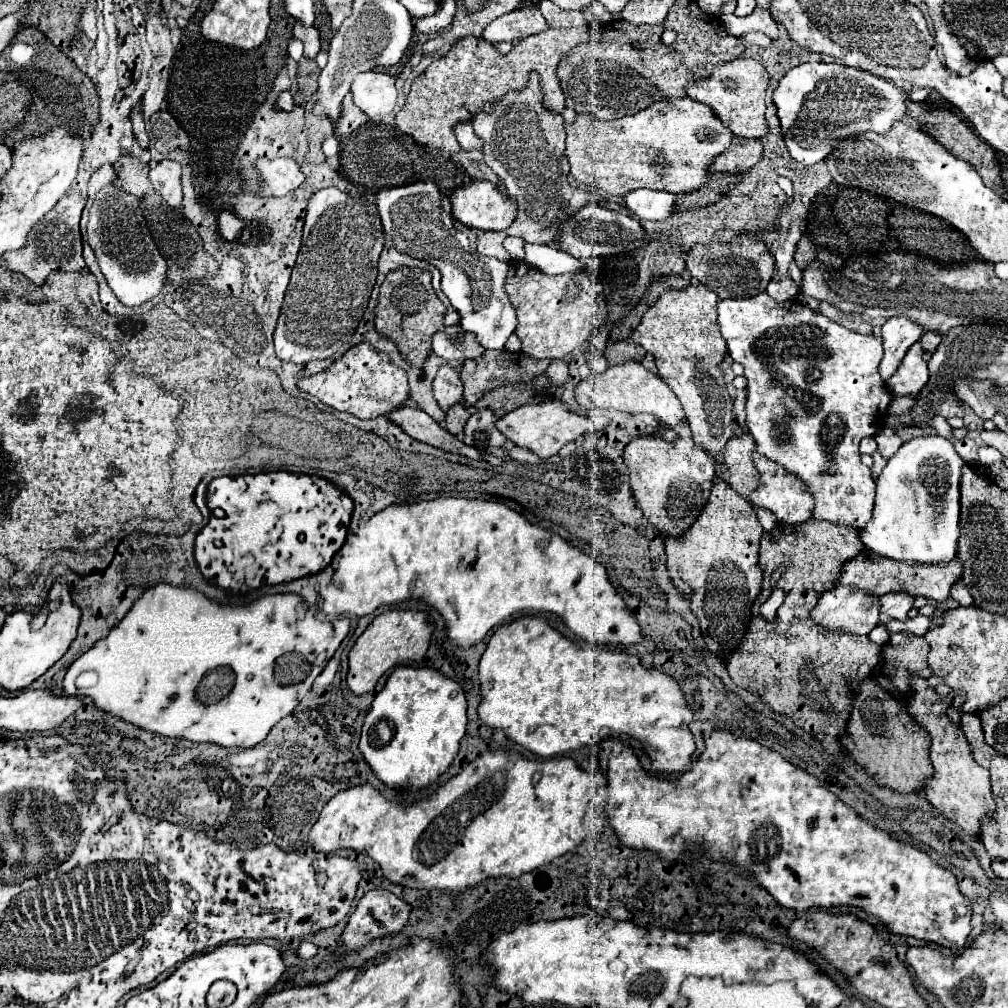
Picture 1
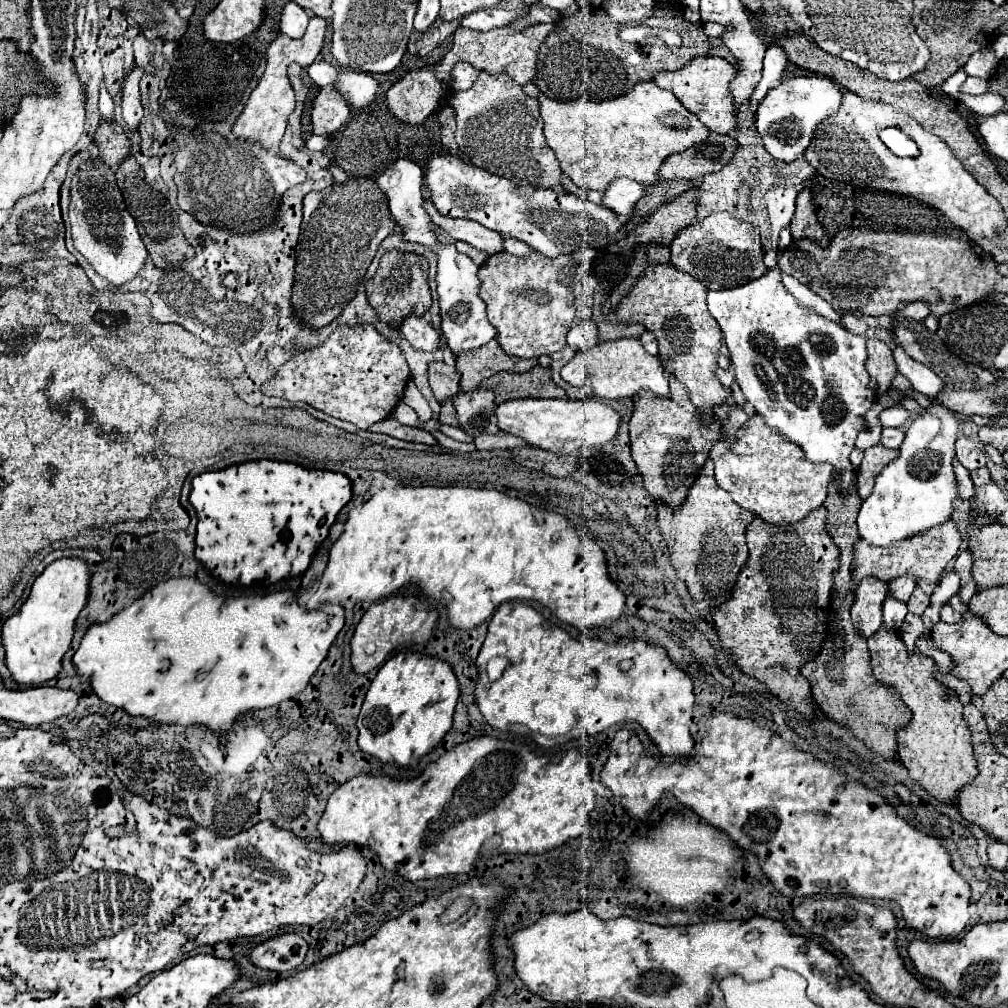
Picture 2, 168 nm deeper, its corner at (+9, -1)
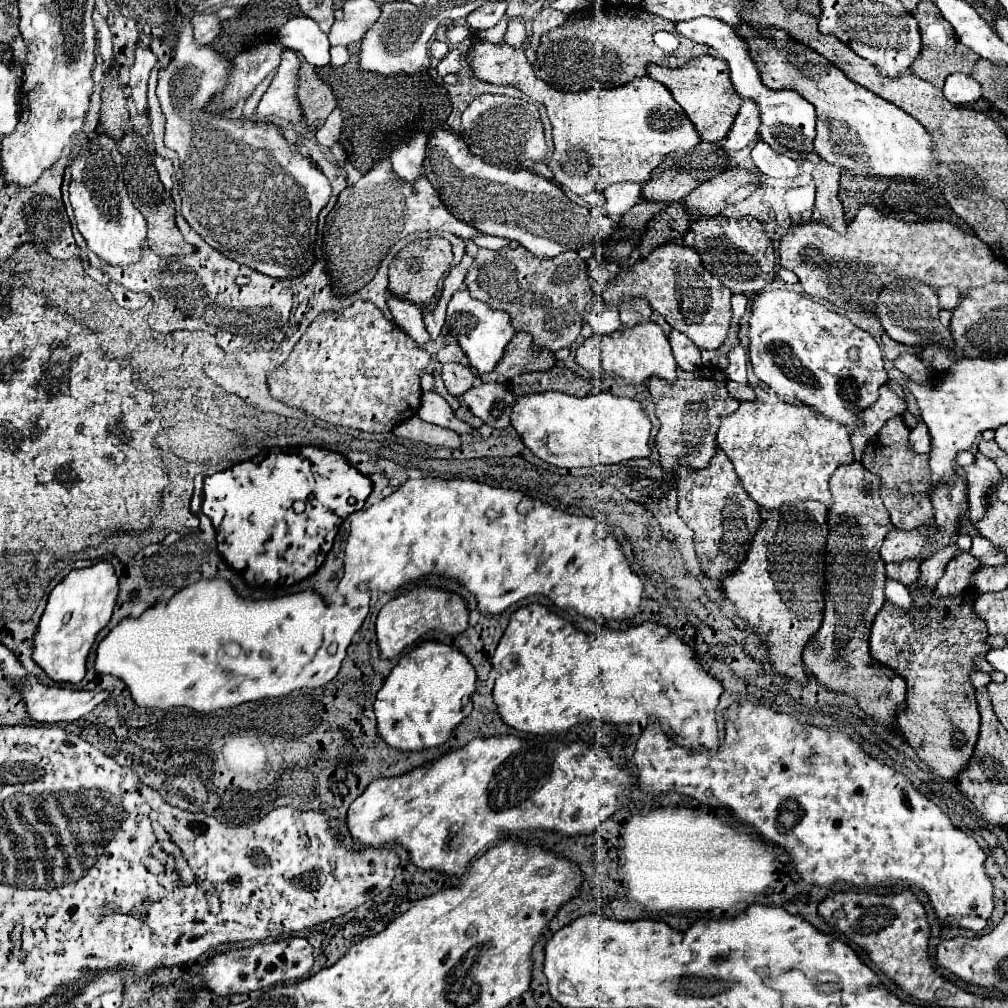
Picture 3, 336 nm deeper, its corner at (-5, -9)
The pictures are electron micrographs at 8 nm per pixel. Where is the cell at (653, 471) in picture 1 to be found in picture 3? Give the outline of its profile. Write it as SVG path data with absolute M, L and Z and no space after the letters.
M705 367L695 371L677 369L675 383L665 383L665 379L653 375L649 379L649 391L655 403L655 413L661 421L657 433L657 449L661 455L661 467L673 471L681 465L691 465L693 469L705 467L715 455L715 431L723 415L731 415L739 407L739 399L727 391L727 375L721 367Z

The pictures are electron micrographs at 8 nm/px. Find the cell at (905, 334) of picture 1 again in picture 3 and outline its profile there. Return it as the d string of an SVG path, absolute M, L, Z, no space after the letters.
M941 287L939 291L939 309L955 309L957 303L961 301L961 291L959 287Z

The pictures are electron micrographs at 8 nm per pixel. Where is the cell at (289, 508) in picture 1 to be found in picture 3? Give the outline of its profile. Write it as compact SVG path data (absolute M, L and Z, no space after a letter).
M305 445L299 455L287 455L271 449L205 477L201 509L207 517L211 517L217 529L219 553L223 555L225 563L243 573L251 585L273 587L279 579L285 579L287 585L293 585L315 573L333 547L333 539L343 519L361 509L369 493L371 481L353 465L349 465L341 453Z

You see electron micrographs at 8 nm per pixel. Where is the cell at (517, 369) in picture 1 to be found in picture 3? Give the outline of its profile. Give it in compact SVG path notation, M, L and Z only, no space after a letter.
M517 333L515 339L507 345L507 351L499 365L487 373L481 375L483 381L501 381L507 383L515 375L529 373L529 371L547 371L555 365L555 355L549 349L533 347L533 339L529 333Z

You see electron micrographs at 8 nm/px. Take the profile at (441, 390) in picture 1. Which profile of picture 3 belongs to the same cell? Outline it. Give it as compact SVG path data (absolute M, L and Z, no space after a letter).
M447 363L443 367L445 387L455 397L461 397L467 389L471 389L475 383L475 377L477 377L477 371L473 367L461 365L461 363Z

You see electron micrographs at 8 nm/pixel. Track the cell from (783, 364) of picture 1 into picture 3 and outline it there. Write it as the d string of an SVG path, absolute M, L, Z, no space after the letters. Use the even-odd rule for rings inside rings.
M777 289L761 293L753 297L751 309L753 311L749 321L749 355L755 375L765 385L775 389L775 393L779 393L781 397L795 397L797 401L807 403L813 411L827 415L827 419L835 419L839 425L847 427L849 433L861 429L863 423L859 421L857 413L877 401L879 387L889 379L883 365L883 351L877 341L867 331L853 325L847 315L833 313L821 303L815 303L813 299L795 291ZM851 347L859 349L859 361L851 361L847 357Z

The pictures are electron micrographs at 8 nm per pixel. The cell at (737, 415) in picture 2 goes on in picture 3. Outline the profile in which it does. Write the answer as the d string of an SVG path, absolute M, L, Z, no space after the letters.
M729 381L727 383L727 389L737 395L737 399L755 399L755 391L749 387L749 383L735 383L735 381Z

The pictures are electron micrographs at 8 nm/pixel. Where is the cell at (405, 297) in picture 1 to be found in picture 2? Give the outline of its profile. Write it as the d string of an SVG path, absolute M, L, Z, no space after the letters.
M387 251L381 257L375 277L369 279L367 283L367 299L383 323L387 323L393 329L399 329L401 323L409 315L421 317L425 311L431 309L431 291L429 291L427 277L425 277L427 269L429 269L427 261L413 253Z

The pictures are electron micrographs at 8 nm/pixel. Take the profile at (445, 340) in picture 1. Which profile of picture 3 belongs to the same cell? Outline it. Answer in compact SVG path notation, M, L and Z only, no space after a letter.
M387 291L387 307L393 315L393 321L403 327L403 331L407 331L407 335L411 335L419 347L423 347L429 341L429 333L425 331L423 319L421 319L421 309L415 307L413 303L399 299L397 295Z

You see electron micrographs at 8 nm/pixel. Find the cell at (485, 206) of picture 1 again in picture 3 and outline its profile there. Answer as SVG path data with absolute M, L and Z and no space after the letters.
M439 127L427 141L423 169L425 177L437 189L443 205L453 217L481 233L515 241L541 259L551 259L567 249L577 251L585 245L585 239L589 243L605 239L617 227L617 223L607 217L591 217L587 207L571 203L557 183L537 175L535 171L525 167L495 167L475 157L465 139L445 127Z

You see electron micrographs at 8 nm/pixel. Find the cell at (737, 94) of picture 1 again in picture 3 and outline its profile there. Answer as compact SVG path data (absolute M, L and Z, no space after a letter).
M699 55L699 57L693 57L689 63L685 63L683 67L675 67L675 69L649 63L647 75L663 83L671 91L673 99L683 107L685 115L695 125L695 131L699 133L701 141L719 143L719 139L727 135L739 111L741 99L739 95L735 95L733 83L729 79L729 67L723 59L717 59L711 55Z

